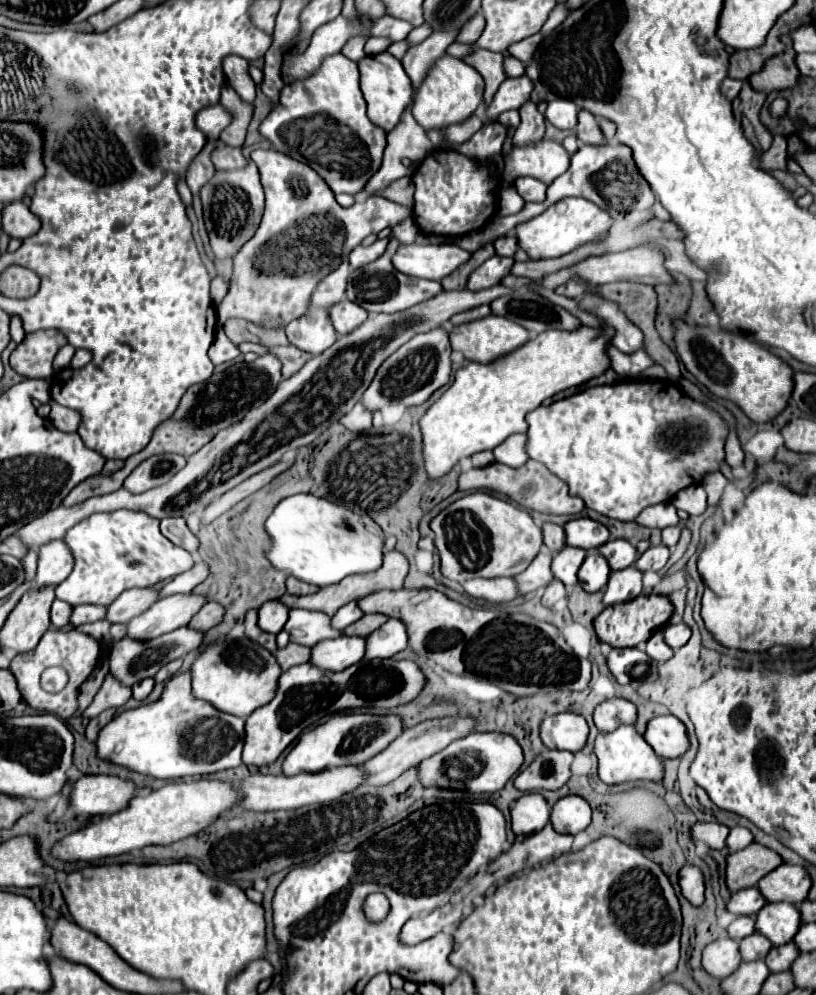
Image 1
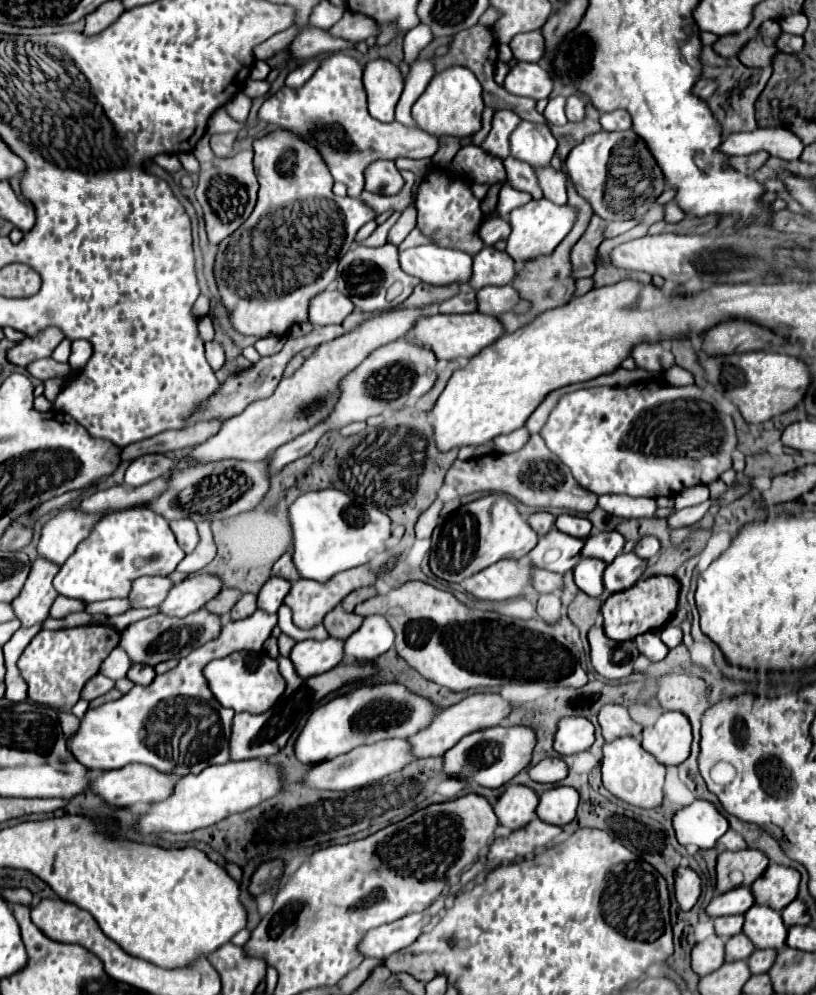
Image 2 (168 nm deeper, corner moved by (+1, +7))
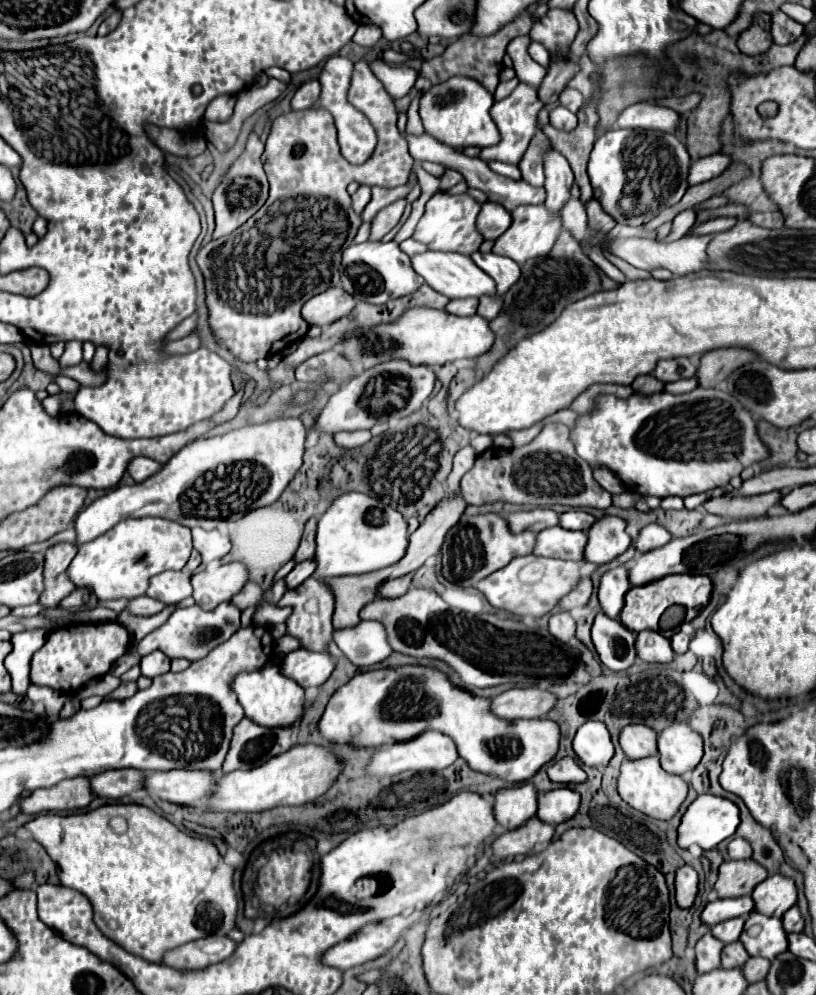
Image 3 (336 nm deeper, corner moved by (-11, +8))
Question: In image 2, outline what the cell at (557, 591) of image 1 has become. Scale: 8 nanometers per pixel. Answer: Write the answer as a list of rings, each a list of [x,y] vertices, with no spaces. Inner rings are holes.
[[[556,593],[540,595],[540,599],[538,599],[538,615],[540,615],[540,619],[544,619],[550,625],[556,623],[562,617],[560,597],[556,597]]]

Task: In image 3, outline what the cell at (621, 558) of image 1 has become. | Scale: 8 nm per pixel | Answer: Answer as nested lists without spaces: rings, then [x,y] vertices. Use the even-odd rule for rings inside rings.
[[[604,516],[588,532],[584,558],[594,564],[608,564],[628,550],[632,544],[626,534],[626,522],[618,516]]]

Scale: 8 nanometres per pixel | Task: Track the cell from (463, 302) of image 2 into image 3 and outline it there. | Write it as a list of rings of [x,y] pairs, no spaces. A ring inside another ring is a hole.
[[[462,298],[462,300],[450,300],[446,306],[446,312],[456,316],[472,316],[476,314],[478,298]]]

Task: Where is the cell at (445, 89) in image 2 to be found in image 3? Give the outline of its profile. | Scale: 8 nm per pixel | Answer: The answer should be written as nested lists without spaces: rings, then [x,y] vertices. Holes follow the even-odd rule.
[[[452,76],[450,80],[432,86],[420,98],[420,118],[424,122],[424,130],[430,132],[436,140],[452,146],[452,148],[466,148],[466,146],[494,146],[500,142],[498,126],[490,116],[490,108],[494,104],[494,96],[478,82],[470,80],[468,76]]]

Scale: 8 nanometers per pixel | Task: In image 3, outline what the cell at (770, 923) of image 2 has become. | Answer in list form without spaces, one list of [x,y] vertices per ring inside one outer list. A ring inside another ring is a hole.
[[[760,912],[748,914],[740,940],[750,956],[762,956],[768,960],[774,960],[788,950],[788,934],[782,928],[782,920]]]

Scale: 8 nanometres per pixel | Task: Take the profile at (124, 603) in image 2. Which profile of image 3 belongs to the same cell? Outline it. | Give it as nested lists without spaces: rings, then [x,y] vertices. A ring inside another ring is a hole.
[[[140,596],[140,598],[132,598],[126,606],[126,610],[130,614],[136,614],[136,616],[152,616],[152,614],[158,614],[166,604],[162,604],[160,600],[154,600],[154,598],[148,598],[148,596]]]

